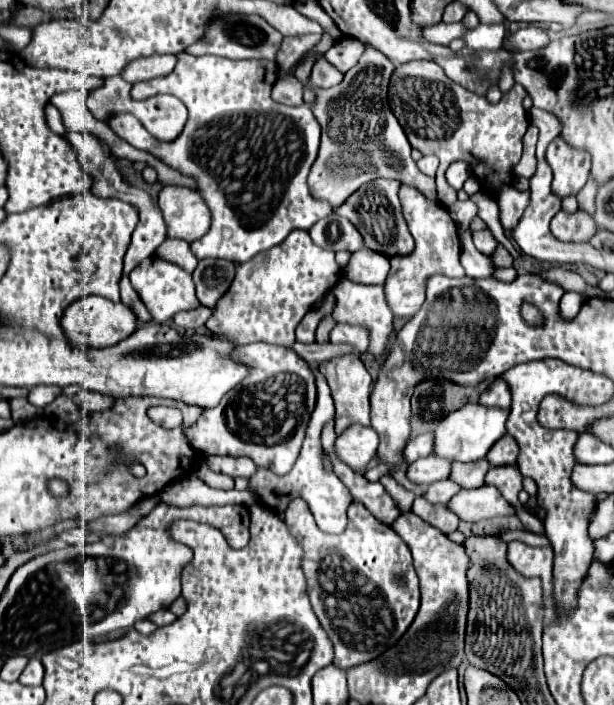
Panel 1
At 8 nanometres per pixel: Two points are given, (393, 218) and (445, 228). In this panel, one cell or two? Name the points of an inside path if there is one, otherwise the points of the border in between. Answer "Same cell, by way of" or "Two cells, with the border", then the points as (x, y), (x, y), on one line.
Two cells, with the border (390, 260), (396, 256), (408, 255), (415, 248), (415, 240), (409, 231), (407, 220), (403, 215), (401, 200), (399, 199), (399, 191), (402, 184)

